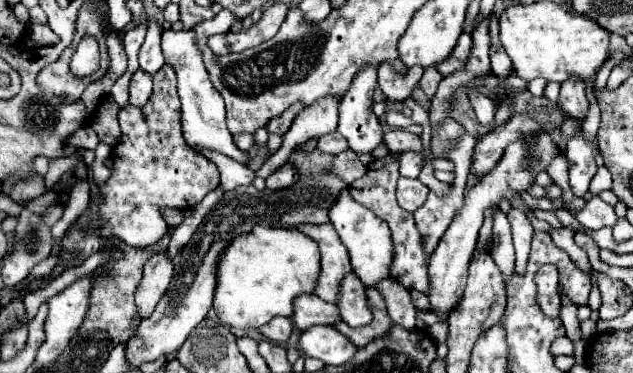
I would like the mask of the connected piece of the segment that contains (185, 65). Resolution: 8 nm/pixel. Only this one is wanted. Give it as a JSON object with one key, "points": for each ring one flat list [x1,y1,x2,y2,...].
{"points":[[162,31,162,53,168,65,176,71,178,77,178,95,182,101,182,133,188,145,196,147,208,147,212,151,224,153,240,163,246,163,248,155,240,151,234,141,230,131,226,129,226,111,224,111,224,99,220,93,214,89,212,81,208,79,208,71,202,61,202,51,198,49,196,43,196,33,194,31]]}

